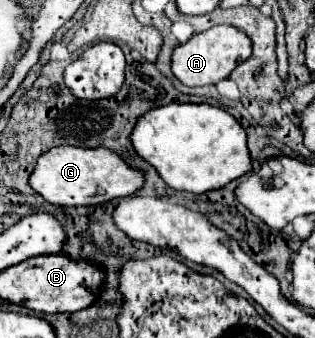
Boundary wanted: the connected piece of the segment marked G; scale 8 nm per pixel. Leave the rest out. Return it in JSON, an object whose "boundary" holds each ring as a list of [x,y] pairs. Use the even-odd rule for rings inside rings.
{"boundary":[[[58,146],[38,158],[30,176],[30,186],[50,204],[56,206],[100,206],[116,198],[136,194],[144,186],[144,172],[124,162],[118,152],[110,148],[80,148]]]}

